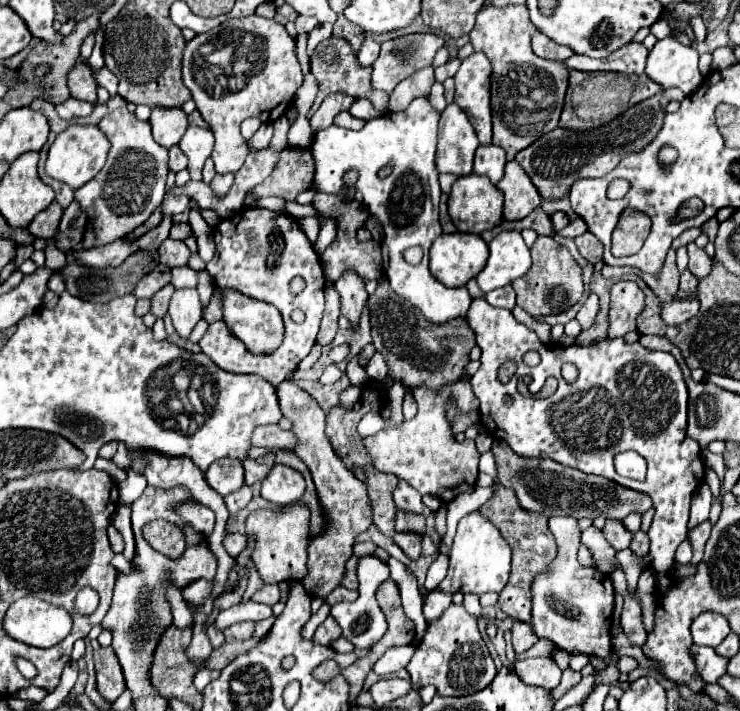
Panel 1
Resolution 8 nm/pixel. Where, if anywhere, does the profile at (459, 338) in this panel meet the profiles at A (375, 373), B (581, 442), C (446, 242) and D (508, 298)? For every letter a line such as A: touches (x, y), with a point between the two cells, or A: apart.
A: touches (385, 363)
B: touches (467, 322)
C: apart
D: apart

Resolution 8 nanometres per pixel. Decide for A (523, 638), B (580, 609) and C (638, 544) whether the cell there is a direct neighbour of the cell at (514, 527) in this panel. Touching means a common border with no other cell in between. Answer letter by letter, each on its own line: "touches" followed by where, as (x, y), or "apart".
A: touches (521, 620)
B: touches (545, 570)
C: apart

